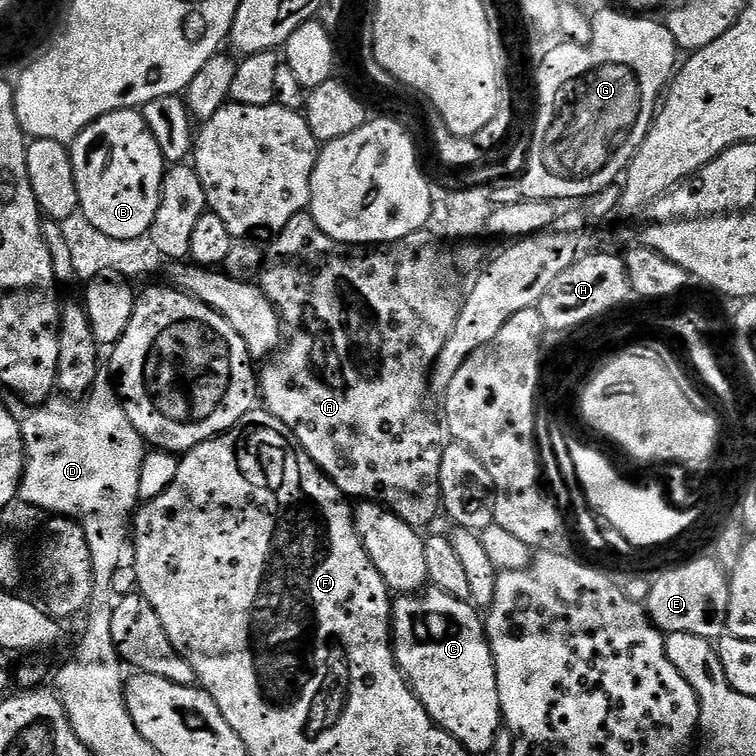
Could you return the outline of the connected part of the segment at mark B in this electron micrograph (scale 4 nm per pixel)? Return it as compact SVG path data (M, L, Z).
M136 110L106 114L76 136L70 151L80 211L90 222L112 241L149 235L158 214L166 161L143 115Z

